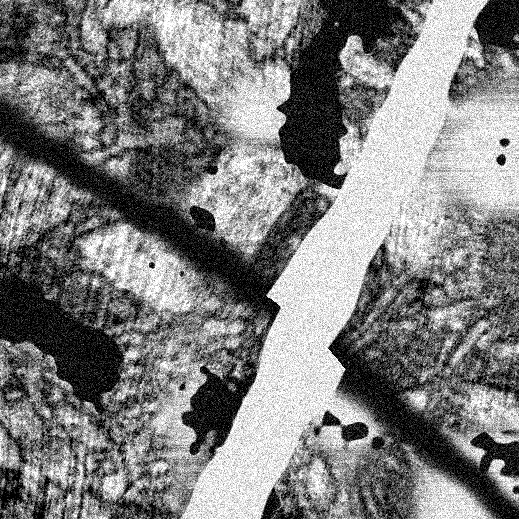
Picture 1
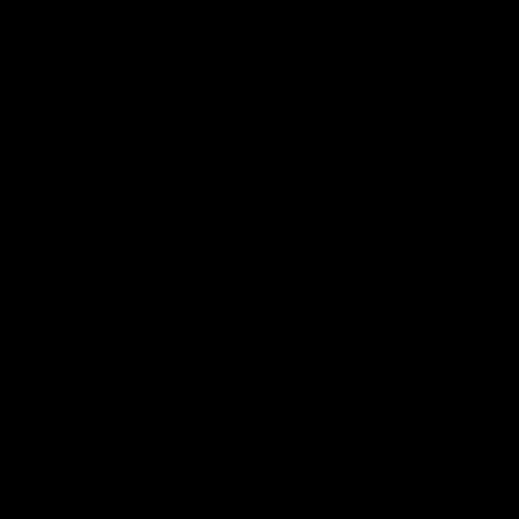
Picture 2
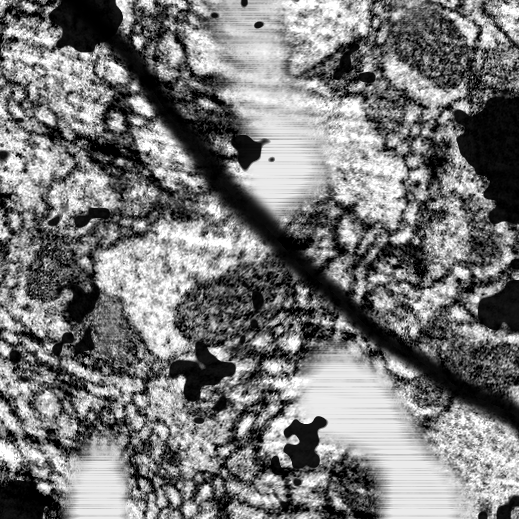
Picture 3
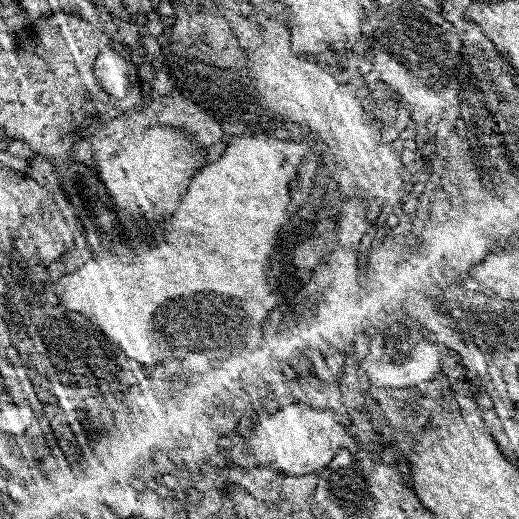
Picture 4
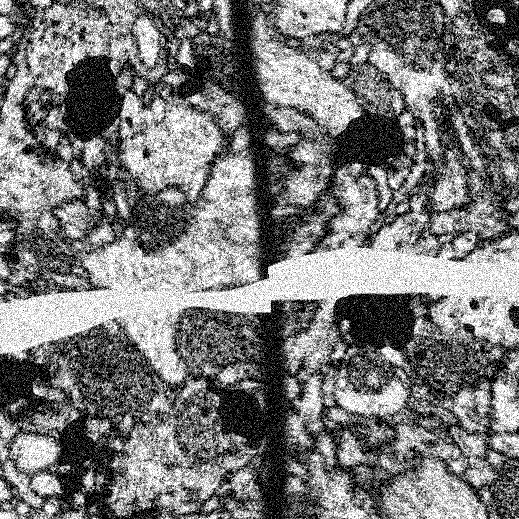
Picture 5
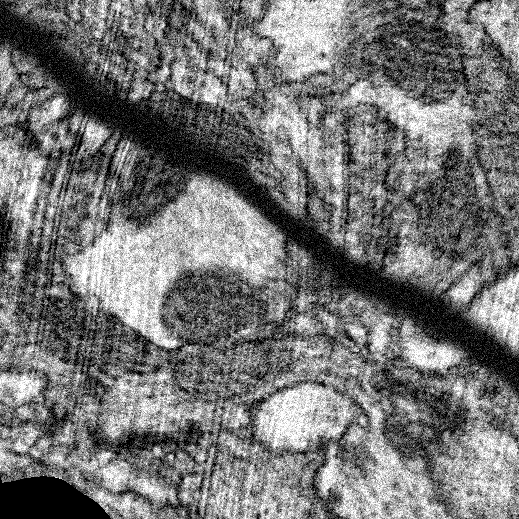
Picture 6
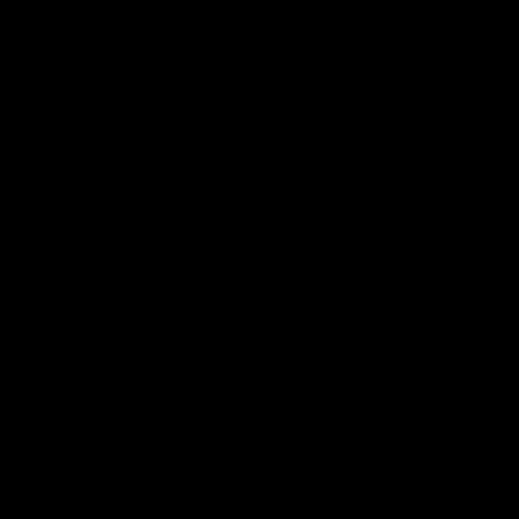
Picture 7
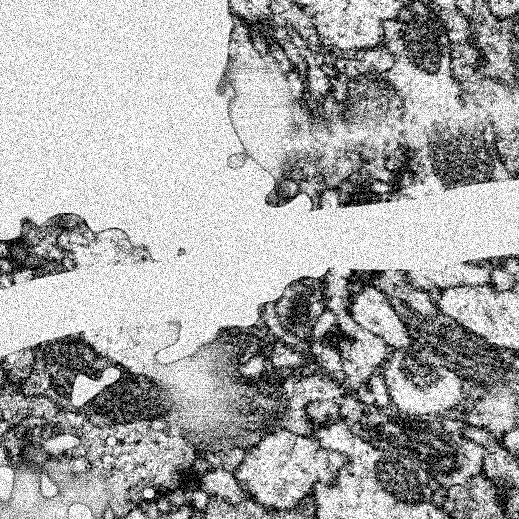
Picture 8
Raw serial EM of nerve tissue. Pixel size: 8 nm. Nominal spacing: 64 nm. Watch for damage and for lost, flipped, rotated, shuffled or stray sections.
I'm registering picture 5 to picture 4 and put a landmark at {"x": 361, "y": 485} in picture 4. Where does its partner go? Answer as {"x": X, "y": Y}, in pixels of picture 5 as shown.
{"x": 316, "y": 509}

